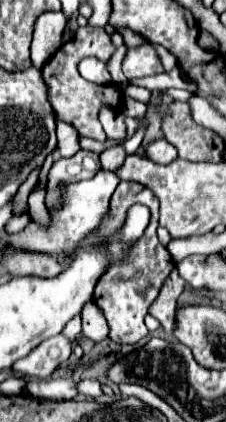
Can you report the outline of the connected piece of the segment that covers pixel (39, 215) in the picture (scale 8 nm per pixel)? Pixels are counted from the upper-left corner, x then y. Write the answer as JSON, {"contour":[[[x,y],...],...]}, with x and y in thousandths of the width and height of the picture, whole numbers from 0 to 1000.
{"contour":[[[235,365],[204,372],[168,422],[159,453],[142,455],[124,467],[124,495],[150,521],[186,536],[212,536],[221,528],[221,507],[204,502],[195,486],[195,467],[204,460],[204,431],[217,403],[239,386]]]}

